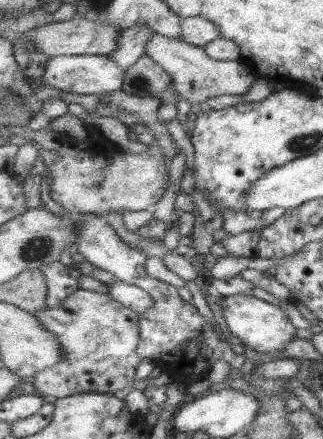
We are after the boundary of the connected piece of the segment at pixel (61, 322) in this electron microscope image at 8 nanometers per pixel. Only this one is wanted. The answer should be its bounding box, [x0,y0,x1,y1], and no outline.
[28,289,143,399]

